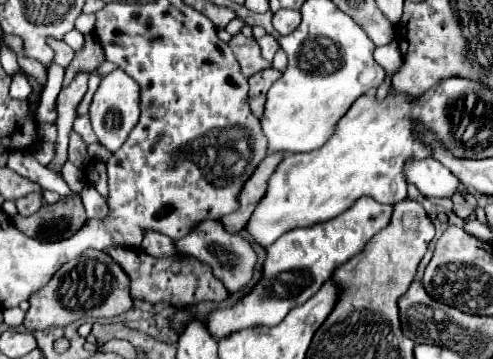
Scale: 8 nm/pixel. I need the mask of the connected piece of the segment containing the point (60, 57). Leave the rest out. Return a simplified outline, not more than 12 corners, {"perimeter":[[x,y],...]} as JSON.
{"perimeter":[[52,41],[56,51],[54,61],[68,67],[74,59],[72,51],[64,41]]}

